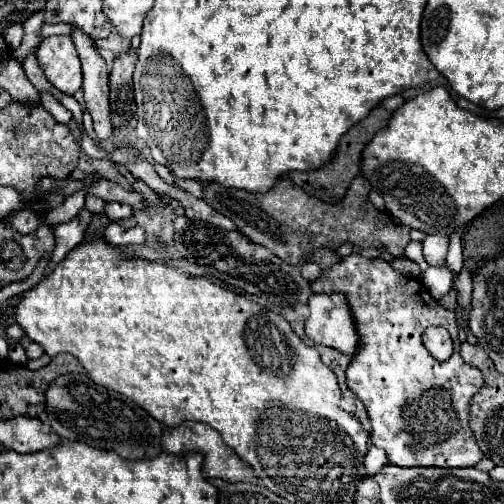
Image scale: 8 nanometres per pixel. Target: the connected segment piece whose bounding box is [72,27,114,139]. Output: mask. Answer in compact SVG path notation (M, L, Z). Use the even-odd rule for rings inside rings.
M74 27L72 41L78 49L84 73L84 103L88 113L94 119L94 131L98 139L108 139L114 133L110 121L110 103L108 103L108 69L104 59L98 55L94 41Z

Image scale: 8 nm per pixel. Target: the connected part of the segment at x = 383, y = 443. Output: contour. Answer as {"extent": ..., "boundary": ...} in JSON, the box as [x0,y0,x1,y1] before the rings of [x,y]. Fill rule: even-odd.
{"extent":[310,253,484,467],"boundary":[[[352,253],[352,255],[348,255],[348,257],[342,257],[338,263],[330,265],[328,269],[324,269],[322,275],[320,275],[316,281],[312,281],[310,285],[312,285],[312,291],[314,291],[314,293],[342,293],[342,295],[346,297],[346,301],[348,301],[352,319],[354,319],[356,329],[358,329],[358,349],[356,349],[356,353],[352,355],[352,361],[350,361],[350,365],[348,365],[348,369],[346,369],[346,383],[348,383],[348,389],[364,403],[364,407],[366,407],[366,411],[368,411],[368,419],[370,419],[370,425],[372,425],[372,429],[370,429],[370,441],[372,441],[372,445],[384,449],[388,461],[394,463],[394,465],[400,465],[400,467],[474,467],[474,465],[482,459],[482,451],[478,449],[476,439],[474,439],[474,435],[472,435],[472,431],[470,431],[470,427],[468,427],[468,407],[470,407],[470,397],[482,387],[484,375],[480,373],[480,369],[476,369],[476,367],[472,367],[472,365],[466,365],[466,361],[460,357],[460,339],[458,339],[458,325],[456,325],[456,315],[454,315],[454,311],[444,309],[444,307],[430,295],[430,291],[428,291],[428,295],[424,293],[424,287],[422,287],[420,281],[416,281],[416,279],[410,281],[410,279],[408,279],[406,275],[402,275],[400,271],[392,269],[392,265],[390,265],[388,261],[378,259],[378,257],[370,259],[370,257],[364,257],[364,255],[360,255],[360,253]],[[430,325],[444,327],[444,329],[448,329],[448,333],[452,335],[452,339],[454,339],[454,355],[452,355],[452,359],[448,359],[448,361],[436,361],[436,359],[426,351],[426,347],[422,345],[422,333],[424,333],[424,329],[430,327]]]}

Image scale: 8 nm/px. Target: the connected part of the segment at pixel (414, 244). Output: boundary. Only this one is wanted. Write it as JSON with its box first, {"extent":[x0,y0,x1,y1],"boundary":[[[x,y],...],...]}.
{"extent":[405,241,429,280],"boundary":[[[410,241],[410,243],[405,248],[405,255],[409,259],[415,261],[420,267],[420,275],[418,275],[418,280],[422,280],[423,273],[429,268],[429,264],[425,261],[422,253],[422,242],[421,241]]]}

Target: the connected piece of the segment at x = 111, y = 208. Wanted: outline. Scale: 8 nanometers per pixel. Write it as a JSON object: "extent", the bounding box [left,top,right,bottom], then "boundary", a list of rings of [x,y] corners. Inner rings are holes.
{"extent":[104,203,134,219],"boundary":[[[108,203],[104,207],[104,213],[110,219],[128,219],[128,217],[134,215],[134,209],[130,205],[124,205],[124,203]]]}

